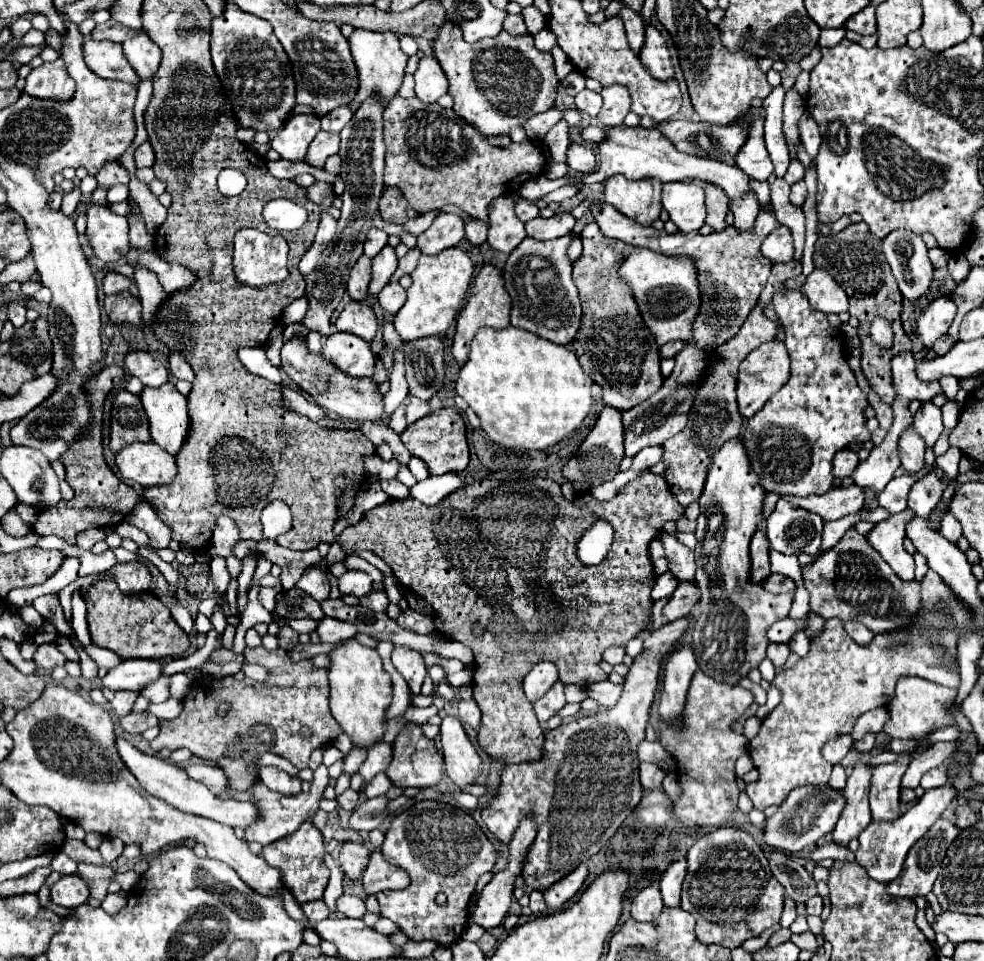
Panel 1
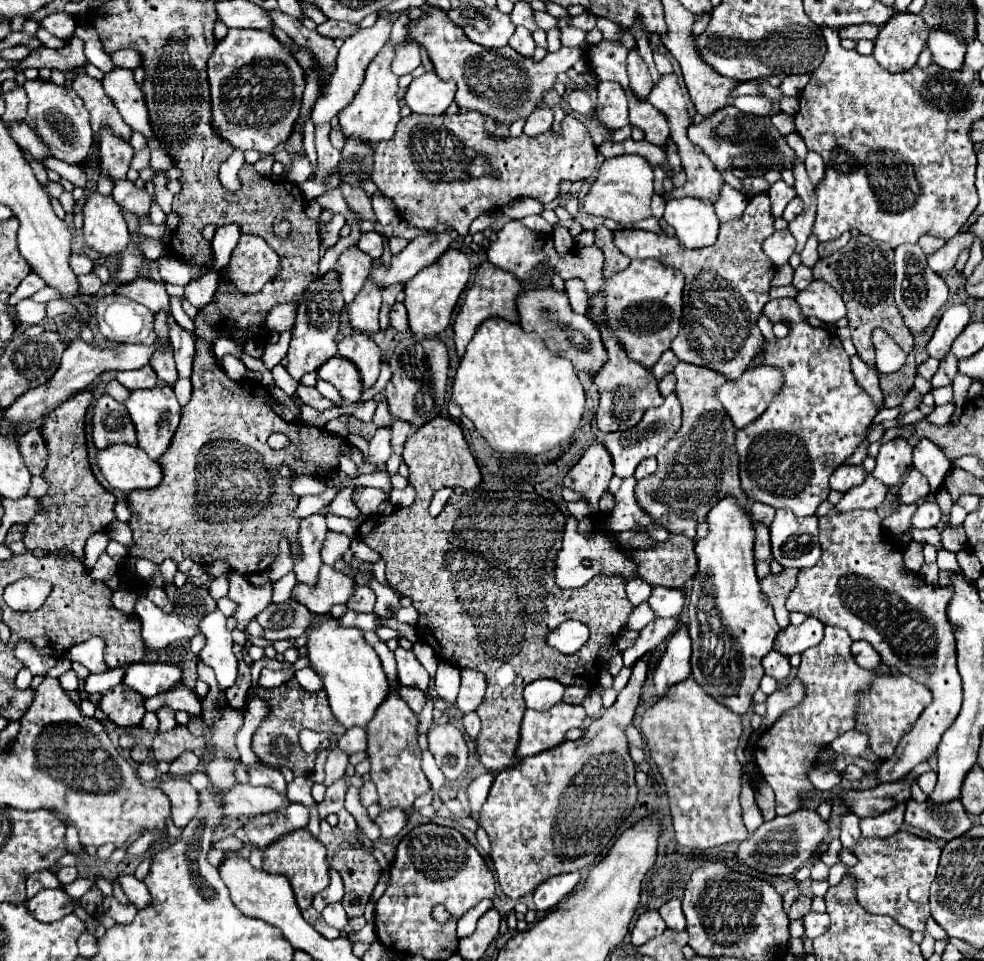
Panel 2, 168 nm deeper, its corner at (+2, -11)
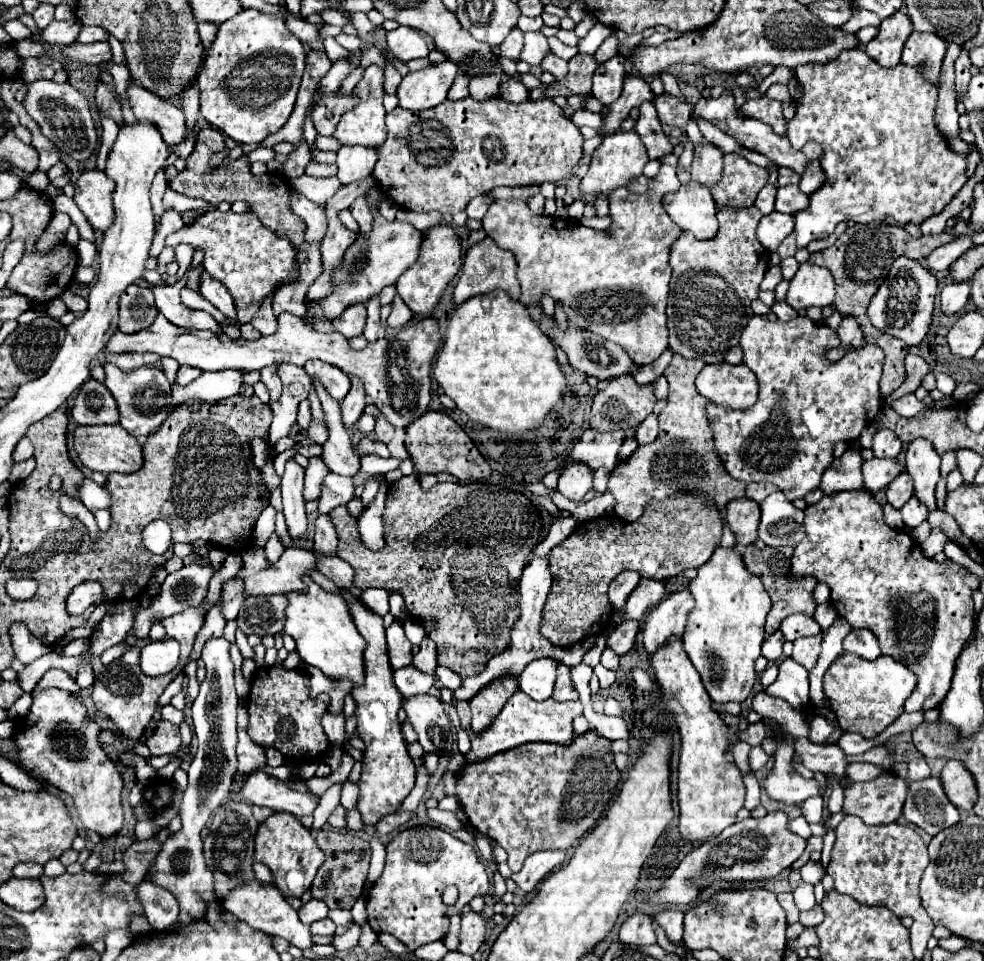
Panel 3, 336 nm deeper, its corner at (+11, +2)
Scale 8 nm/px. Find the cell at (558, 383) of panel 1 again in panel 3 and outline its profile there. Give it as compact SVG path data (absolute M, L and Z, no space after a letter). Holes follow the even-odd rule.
M504 291L478 295L452 309L446 341L434 363L434 377L446 395L474 423L490 427L504 435L522 435L540 427L546 415L558 405L566 391L566 377L556 361L552 341L538 329L538 323L528 315L520 301L512 301Z

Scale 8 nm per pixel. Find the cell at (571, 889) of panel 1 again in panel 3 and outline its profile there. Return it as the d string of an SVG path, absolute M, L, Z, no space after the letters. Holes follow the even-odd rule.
M538 851L538 853L532 853L524 867L520 869L520 873L514 873L512 879L516 881L516 885L522 889L522 891L532 891L538 881L542 877L548 875L548 871L552 871L556 865L562 865L564 863L564 851Z

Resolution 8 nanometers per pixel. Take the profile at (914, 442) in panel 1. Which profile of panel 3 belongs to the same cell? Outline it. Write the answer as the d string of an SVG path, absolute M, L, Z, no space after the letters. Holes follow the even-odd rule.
M900 473L886 489L886 497L888 503L894 507L902 507L910 497L914 495L914 485L912 485L912 477L908 477L908 473Z

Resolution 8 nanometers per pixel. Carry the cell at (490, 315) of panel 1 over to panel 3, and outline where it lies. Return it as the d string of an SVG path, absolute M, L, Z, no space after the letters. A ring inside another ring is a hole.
M486 237L484 241L472 245L466 253L466 259L464 259L464 265L462 265L462 271L460 271L460 279L454 287L454 305L458 307L464 301L468 301L470 297L484 295L484 293L490 293L490 291L496 291L496 289L506 291L512 301L520 299L520 283L516 279L514 255L510 251L500 249L498 245L494 245L494 241L490 237Z

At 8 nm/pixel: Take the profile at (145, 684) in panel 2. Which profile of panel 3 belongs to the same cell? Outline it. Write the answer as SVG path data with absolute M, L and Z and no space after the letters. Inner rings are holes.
M164 639L148 643L140 649L140 669L146 675L166 675L178 665L180 643L176 639Z

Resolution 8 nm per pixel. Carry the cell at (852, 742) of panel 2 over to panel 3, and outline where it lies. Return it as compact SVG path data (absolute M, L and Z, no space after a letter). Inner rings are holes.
M816 715L810 721L810 735L808 735L808 739L812 743L824 743L834 731L836 731L836 725L834 723L828 723L824 717Z

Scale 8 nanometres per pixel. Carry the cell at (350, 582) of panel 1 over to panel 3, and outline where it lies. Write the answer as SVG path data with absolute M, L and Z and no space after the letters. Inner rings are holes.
M254 545L246 553L242 553L244 565L238 571L238 577L246 583L248 595L272 595L272 593L304 593L304 577L310 575L310 571L316 571L316 555L302 547L290 547L282 553L280 561L276 565L268 565L264 557L264 549Z

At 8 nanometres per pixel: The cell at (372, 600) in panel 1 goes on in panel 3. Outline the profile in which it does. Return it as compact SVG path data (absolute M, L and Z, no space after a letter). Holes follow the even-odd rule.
M318 557L318 571L332 579L340 589L354 587L354 569L340 557Z

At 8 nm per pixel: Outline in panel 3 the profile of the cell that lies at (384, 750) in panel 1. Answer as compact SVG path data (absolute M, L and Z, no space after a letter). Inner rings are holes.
M346 781L346 783L342 785L342 807L348 809L348 811L354 809L354 807L356 807L356 797L358 797L358 793L360 793L358 783Z

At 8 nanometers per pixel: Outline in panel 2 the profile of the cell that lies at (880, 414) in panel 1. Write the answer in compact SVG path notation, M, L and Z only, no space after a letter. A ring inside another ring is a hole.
M857 354L851 358L851 368L853 368L853 374L855 374L857 382L867 390L867 394L877 404L883 404L883 394L881 394L881 388L879 388L877 368L871 368L867 362L861 362L861 358Z

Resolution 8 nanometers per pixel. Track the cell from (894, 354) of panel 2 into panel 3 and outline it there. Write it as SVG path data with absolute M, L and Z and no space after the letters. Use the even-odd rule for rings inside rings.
M752 317L740 337L744 351L744 365L748 365L760 383L758 401L744 411L708 405L708 417L714 431L716 451L726 471L744 483L774 483L788 501L802 499L806 493L818 489L822 473L832 463L834 445L840 441L856 441L868 421L880 411L878 381L884 365L884 351L872 343L864 343L860 351L848 351L840 361L828 361L826 353L840 345L838 333L828 325L796 317L792 321L770 321L766 317Z

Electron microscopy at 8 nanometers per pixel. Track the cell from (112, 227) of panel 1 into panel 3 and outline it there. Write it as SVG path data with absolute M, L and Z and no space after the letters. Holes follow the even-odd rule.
M90 169L78 177L74 187L76 187L74 201L78 209L86 215L92 229L96 231L108 229L114 217L114 207L112 207L114 181L108 179L102 171Z

